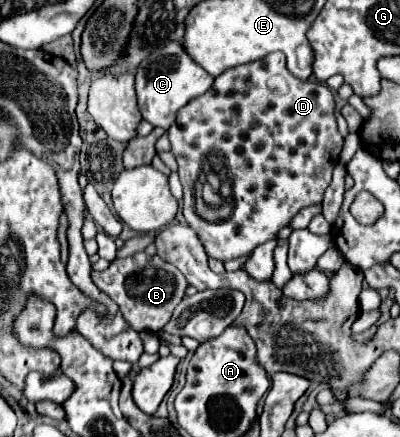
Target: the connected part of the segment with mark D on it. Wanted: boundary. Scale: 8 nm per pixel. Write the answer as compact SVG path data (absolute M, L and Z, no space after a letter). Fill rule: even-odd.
M273 52L261 60L229 68L217 76L209 92L193 98L189 104L185 104L185 108L181 108L181 112L177 112L175 124L169 128L169 140L183 184L183 216L199 236L209 256L221 262L253 252L257 244L275 238L275 234L287 226L301 208L321 204L343 146L343 136L337 130L331 90L321 82L303 82L295 78L285 66L283 52ZM213 150L225 156L225 168L229 172L235 200L233 214L223 222L207 222L195 212L195 182L205 156Z

